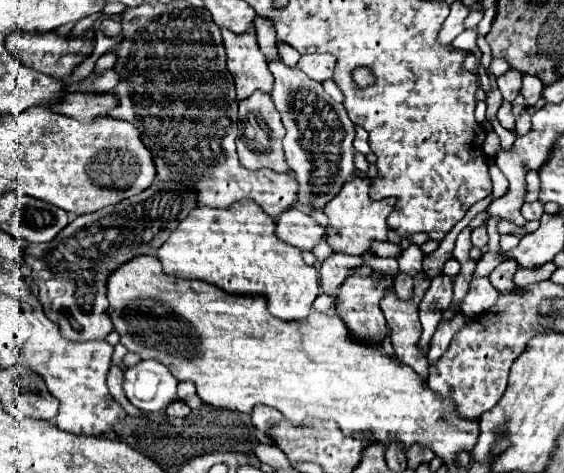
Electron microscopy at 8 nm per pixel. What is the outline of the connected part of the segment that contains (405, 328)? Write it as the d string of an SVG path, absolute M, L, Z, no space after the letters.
M421 272L417 274L417 286L415 286L415 298L413 300L399 300L397 294L387 292L385 298L381 300L381 310L385 314L387 326L391 330L389 338L395 346L397 360L413 368L421 378L427 378L427 368L429 362L425 354L419 352L417 342L421 336L421 324L417 318L417 308L419 302L429 288L429 278Z

